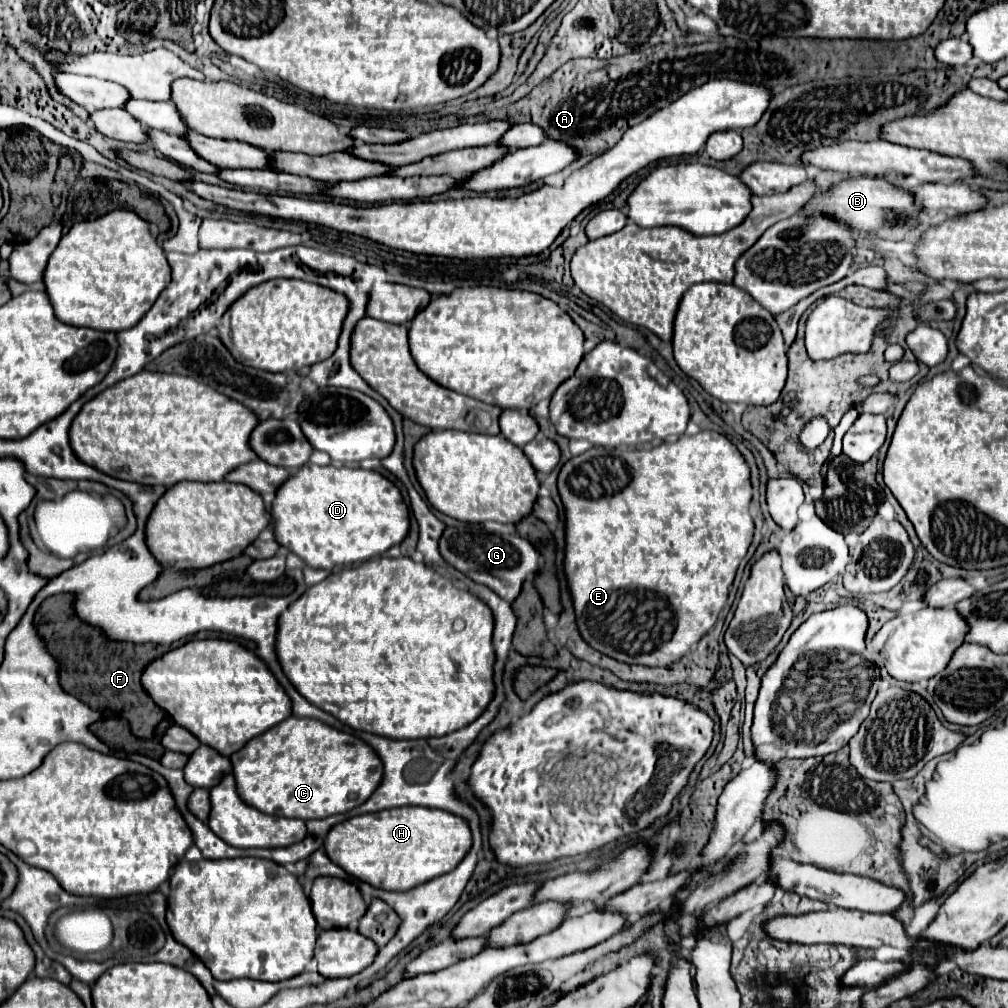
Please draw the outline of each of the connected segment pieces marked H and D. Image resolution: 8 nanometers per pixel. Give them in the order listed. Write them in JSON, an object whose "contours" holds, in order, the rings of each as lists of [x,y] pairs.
{"contours":[[[[390,808],[374,814],[348,818],[330,828],[324,838],[324,852],[348,874],[374,888],[412,890],[428,878],[454,870],[472,846],[468,822],[444,810]]],[[[313,450],[311,461],[304,464],[294,476],[290,476],[288,482],[284,482],[284,486],[280,486],[280,490],[276,492],[270,508],[270,514],[274,518],[274,540],[302,558],[310,568],[332,570],[342,564],[364,562],[374,556],[382,556],[388,548],[400,544],[408,534],[408,508],[400,496],[400,490],[382,474],[364,470],[359,463],[336,462],[326,452]]]]}

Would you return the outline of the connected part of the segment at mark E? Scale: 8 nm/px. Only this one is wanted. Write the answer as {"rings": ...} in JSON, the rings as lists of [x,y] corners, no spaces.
{"rings":[[[698,432],[696,436],[680,436],[676,442],[664,442],[650,450],[632,450],[632,448],[590,448],[580,456],[570,458],[558,474],[558,492],[566,512],[566,548],[564,548],[564,574],[568,590],[574,604],[576,624],[582,638],[598,652],[626,664],[642,666],[668,666],[678,662],[688,650],[698,644],[698,640],[714,626],[718,614],[722,612],[728,590],[734,582],[736,568],[744,558],[752,534],[754,522],[748,512],[752,500],[750,486],[750,468],[738,448],[720,436],[718,432]]]}

